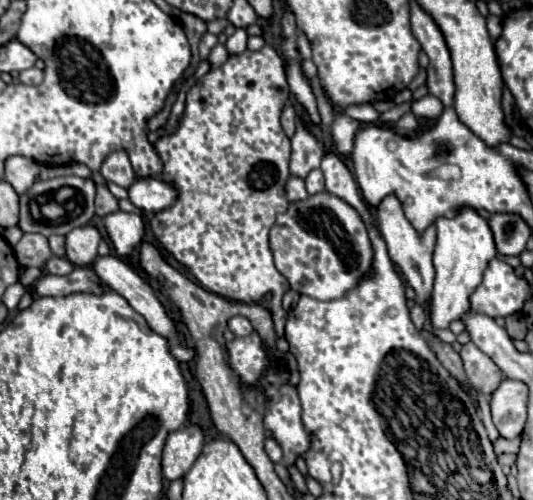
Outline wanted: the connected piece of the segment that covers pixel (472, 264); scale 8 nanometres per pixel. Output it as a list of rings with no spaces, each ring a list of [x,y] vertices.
[[[462,210],[460,216],[446,220],[438,218],[436,222],[436,246],[434,246],[434,268],[436,280],[430,302],[430,324],[432,328],[448,328],[452,320],[458,320],[470,312],[470,294],[482,282],[482,272],[488,262],[496,256],[494,238],[490,226],[474,210]]]

